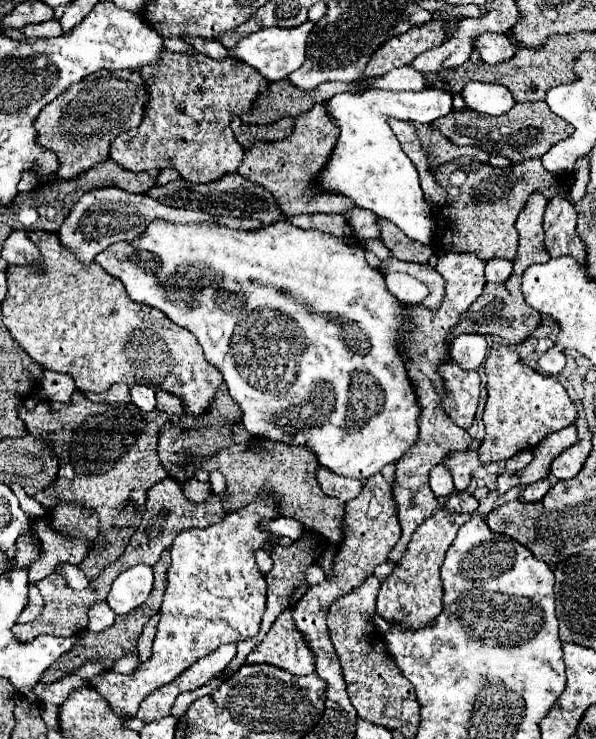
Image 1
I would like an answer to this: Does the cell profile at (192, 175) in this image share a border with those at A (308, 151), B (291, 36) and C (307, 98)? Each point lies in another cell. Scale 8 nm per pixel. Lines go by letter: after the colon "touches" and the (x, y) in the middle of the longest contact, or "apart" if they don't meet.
A: touches (240, 160)
B: touches (252, 67)
C: touches (256, 99)

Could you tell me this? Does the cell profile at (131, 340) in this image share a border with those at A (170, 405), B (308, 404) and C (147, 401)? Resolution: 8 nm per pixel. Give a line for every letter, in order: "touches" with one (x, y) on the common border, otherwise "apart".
A: touches (174, 395)
B: touches (164, 313)
C: touches (144, 385)

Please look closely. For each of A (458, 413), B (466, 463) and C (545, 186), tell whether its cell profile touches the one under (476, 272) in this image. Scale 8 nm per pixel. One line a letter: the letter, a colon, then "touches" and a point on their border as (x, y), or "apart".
A: touches (446, 396)
B: touches (452, 451)
C: touches (468, 252)

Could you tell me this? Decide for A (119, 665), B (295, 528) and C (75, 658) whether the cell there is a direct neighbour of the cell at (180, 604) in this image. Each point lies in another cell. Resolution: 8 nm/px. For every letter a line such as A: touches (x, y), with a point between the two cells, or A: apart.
A: touches (124, 674)
B: touches (264, 530)
C: touches (166, 580)

